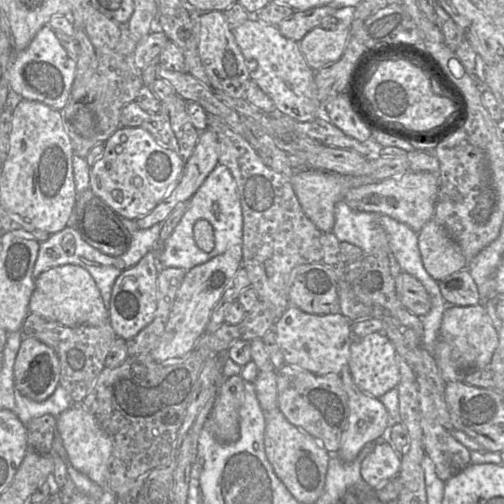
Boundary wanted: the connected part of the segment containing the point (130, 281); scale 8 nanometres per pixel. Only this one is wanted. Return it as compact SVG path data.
M155 248L136 265L124 270L115 280L107 307L108 322L121 338L129 340L135 337L154 319L157 309L157 276L160 268L158 248Z

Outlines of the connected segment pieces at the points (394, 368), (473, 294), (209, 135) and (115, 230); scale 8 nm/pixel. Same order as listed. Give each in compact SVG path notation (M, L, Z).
M373 332L355 338L351 348L347 369L355 384L365 393L380 398L397 387L400 380L399 354L393 343L382 332Z
M467 268L438 281L448 305L474 306L480 303L477 285Z
M201 131L193 153L167 195L147 215L135 220L138 228L148 229L163 222L177 204L188 202L209 173L219 164L219 144L214 131Z
M90 188L76 192L67 227L74 228L85 242L112 257L124 254L133 241L133 232L124 226L119 214Z

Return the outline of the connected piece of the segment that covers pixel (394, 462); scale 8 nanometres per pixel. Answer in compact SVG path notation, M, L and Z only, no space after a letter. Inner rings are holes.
M379 440L368 447L368 453L360 464L363 482L377 489L398 476L401 457L387 441Z

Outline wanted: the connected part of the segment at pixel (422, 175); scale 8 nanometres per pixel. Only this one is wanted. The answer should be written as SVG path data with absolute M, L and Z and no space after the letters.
M406 171L403 174L373 184L352 188L346 192L343 201L357 211L387 215L419 232L433 219L439 191L439 178L430 172Z

